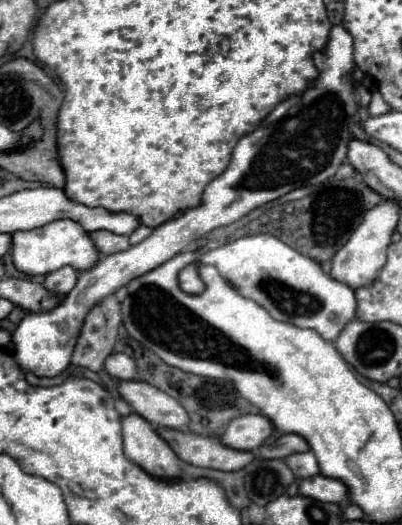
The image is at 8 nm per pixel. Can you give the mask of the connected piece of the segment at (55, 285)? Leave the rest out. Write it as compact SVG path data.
M61 267L61 269L53 271L53 273L49 273L49 275L45 277L43 285L45 285L45 289L49 289L51 293L67 295L67 293L75 287L77 275L79 275L79 273L77 273L73 267Z

